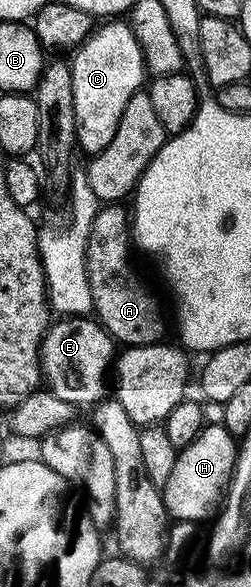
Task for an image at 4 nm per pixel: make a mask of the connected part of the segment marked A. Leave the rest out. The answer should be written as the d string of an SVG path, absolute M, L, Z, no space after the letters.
M122 204L103 205L92 220L86 245L88 288L92 290L94 305L92 314L115 343L123 347L150 346L163 337L162 310L157 300L146 291L145 284L138 279L137 272L130 267L130 246L132 250L127 207Z

